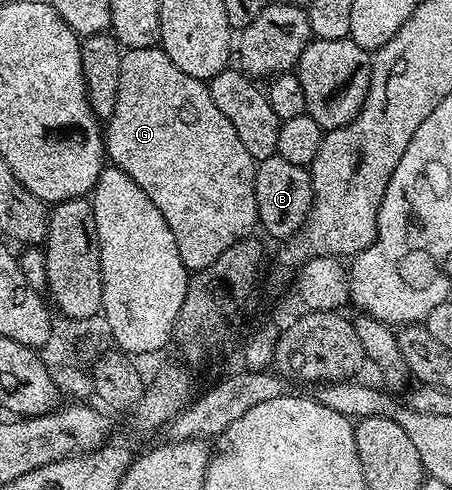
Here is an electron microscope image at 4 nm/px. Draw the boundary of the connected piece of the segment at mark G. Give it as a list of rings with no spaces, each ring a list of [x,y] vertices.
[[[129,48],[123,53],[118,102],[114,102],[114,114],[106,120],[106,156],[115,167],[130,174],[146,190],[146,198],[162,210],[162,218],[174,233],[174,242],[178,242],[178,254],[192,272],[210,266],[218,254],[243,236],[253,235],[258,224],[254,198],[257,161],[242,146],[230,118],[210,98],[207,83],[178,70],[163,48]]]

